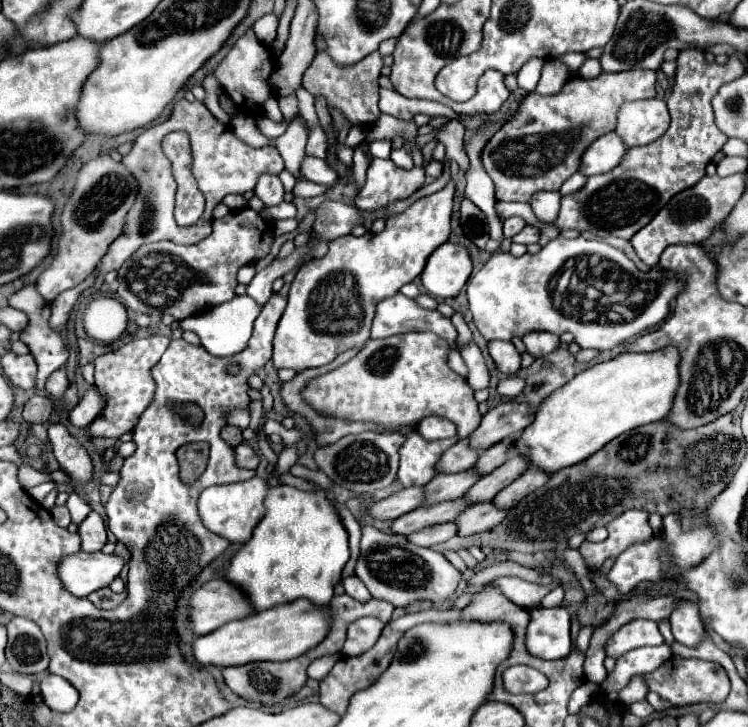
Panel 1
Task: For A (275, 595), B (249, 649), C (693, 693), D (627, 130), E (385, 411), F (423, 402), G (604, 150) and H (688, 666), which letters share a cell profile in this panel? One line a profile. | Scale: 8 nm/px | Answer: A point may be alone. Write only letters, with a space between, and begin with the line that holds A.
A
B
C H
D
E F
G

